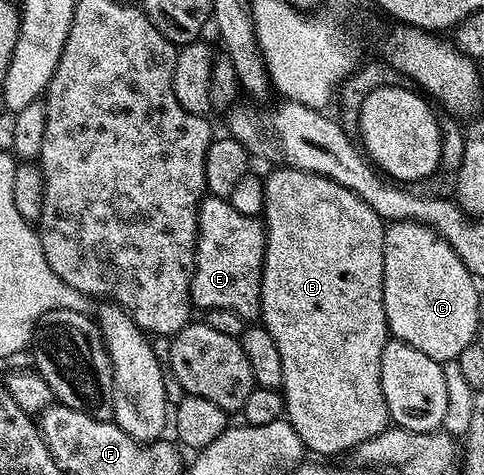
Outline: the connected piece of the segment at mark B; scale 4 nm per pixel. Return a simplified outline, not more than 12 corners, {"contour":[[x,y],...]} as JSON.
{"contour":[[265,180],[260,322],[314,456],[391,420],[386,224],[351,189]]}

